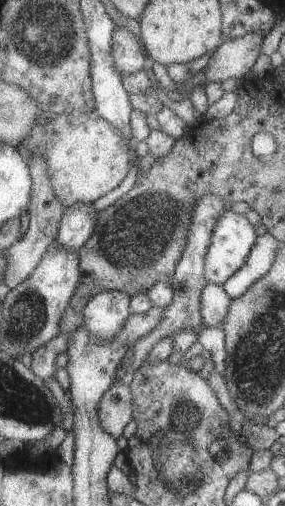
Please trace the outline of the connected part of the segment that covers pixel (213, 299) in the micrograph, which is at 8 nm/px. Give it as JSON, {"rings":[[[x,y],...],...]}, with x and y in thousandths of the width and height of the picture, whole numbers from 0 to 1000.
{"rings":[[[719,559],[702,573],[702,626],[719,644],[761,644],[782,636],[807,589],[775,563]]]}

